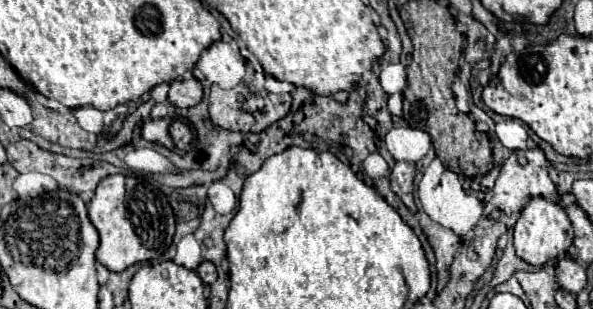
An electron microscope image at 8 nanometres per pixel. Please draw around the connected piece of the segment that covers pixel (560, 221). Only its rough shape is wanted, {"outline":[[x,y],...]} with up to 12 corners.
{"outline":[[534,197],[514,225],[518,257],[534,267],[574,241],[566,209]]}

